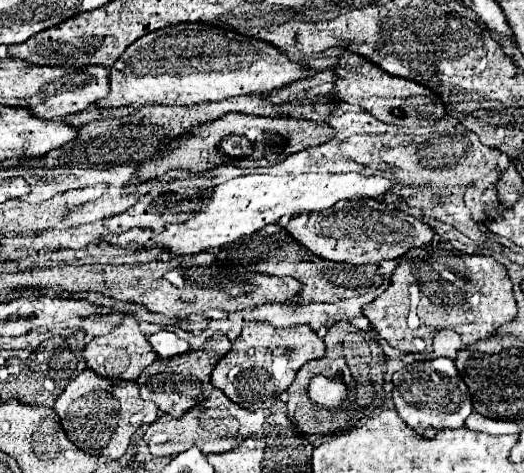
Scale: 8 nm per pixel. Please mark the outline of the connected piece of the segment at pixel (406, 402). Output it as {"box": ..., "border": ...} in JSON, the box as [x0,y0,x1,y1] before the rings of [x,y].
{"box":[393,359,471,435],"border":[[[433,359],[433,361],[417,361],[405,365],[401,371],[393,375],[393,403],[399,417],[407,423],[407,427],[415,429],[419,435],[425,433],[427,427],[433,429],[461,429],[465,419],[471,415],[471,395],[467,385],[459,377],[455,363],[451,359]]]}

